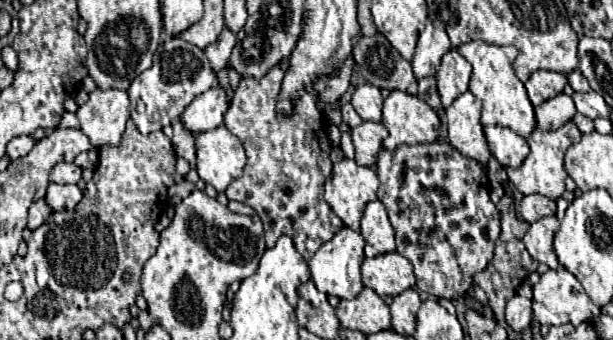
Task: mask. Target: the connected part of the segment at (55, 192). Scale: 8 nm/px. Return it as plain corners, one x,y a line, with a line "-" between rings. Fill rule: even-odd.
50,184
44,200
52,210
62,210
62,206
66,210
74,210
74,206
82,200
82,190
76,184

